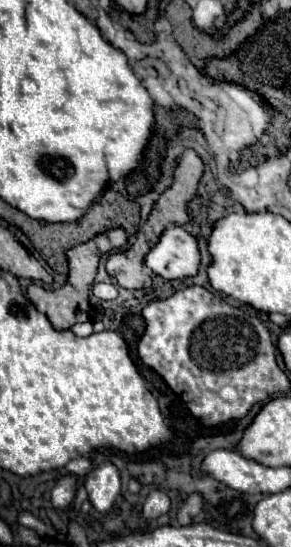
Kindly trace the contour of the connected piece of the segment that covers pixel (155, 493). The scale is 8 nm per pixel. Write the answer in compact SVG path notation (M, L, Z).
M152 489L144 501L144 517L156 519L158 515L170 510L171 501L167 493L160 489Z

